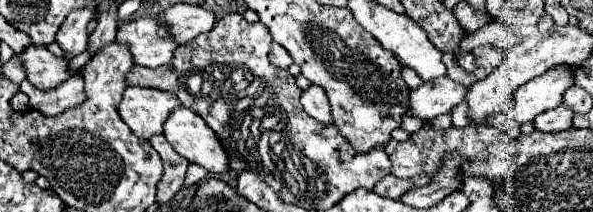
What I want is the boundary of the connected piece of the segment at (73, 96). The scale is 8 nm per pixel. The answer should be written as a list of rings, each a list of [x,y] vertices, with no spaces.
[[[71,77],[71,79],[63,81],[61,87],[53,87],[51,91],[39,91],[37,87],[31,87],[29,81],[23,81],[19,85],[19,91],[29,95],[33,109],[37,109],[39,113],[43,113],[47,117],[59,115],[61,111],[85,101],[81,77]]]

